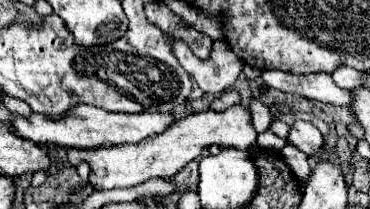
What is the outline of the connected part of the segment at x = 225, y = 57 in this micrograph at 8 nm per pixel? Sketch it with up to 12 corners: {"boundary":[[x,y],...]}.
{"boundary":[[179,38],[175,58],[203,92],[225,92],[243,62],[225,40],[199,60]]}

